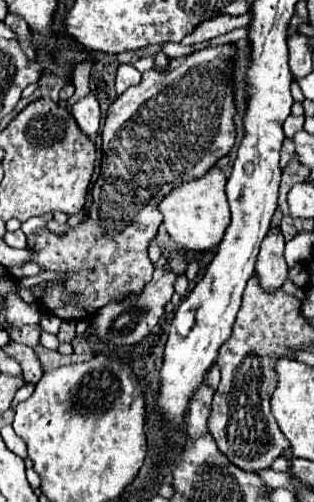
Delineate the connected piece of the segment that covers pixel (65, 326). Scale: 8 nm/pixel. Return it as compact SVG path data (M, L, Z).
M65 320L61 324L61 330L57 334L59 342L71 342L75 338L75 324L77 324L77 320Z

